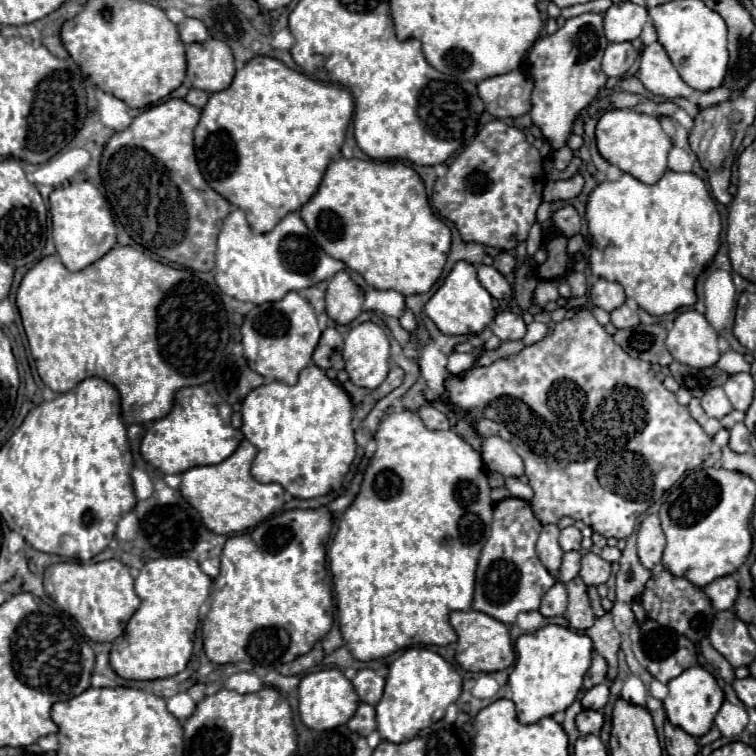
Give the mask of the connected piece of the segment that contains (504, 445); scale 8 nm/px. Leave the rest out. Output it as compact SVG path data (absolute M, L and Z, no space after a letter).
M488 437L482 445L482 461L490 471L498 471L504 477L520 477L524 473L524 463L514 447L502 437Z

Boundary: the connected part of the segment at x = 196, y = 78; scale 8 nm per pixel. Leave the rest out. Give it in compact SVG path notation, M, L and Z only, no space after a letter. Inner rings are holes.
M208 39L204 43L192 43L186 47L188 79L192 87L216 93L232 83L236 73L236 61L224 41Z

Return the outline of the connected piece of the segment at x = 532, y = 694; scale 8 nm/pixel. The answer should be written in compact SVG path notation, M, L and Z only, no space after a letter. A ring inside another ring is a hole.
M546 625L536 633L524 633L516 639L516 665L508 677L508 685L512 691L512 701L516 703L516 713L520 723L536 723L542 717L552 717L558 711L564 711L578 695L582 687L582 679L588 671L592 659L592 641L588 635L572 631L560 625Z

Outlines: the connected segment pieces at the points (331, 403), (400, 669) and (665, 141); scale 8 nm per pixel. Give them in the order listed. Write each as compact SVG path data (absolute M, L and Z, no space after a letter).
M312 365L300 373L296 385L266 383L256 387L242 403L242 433L258 449L252 463L252 477L260 483L278 483L292 497L314 499L328 493L340 493L344 475L356 457L356 441L352 431L352 401L348 393Z
M426 647L406 649L390 665L384 695L376 705L376 723L380 737L390 743L410 741L418 731L426 729L434 721L440 721L444 717L446 707L460 697L460 691L462 677L438 653Z
M614 109L604 113L596 127L596 145L608 163L616 165L624 173L634 175L646 185L654 185L666 171L672 170L668 167L672 141L660 127L660 121L652 115L636 113L632 109Z

